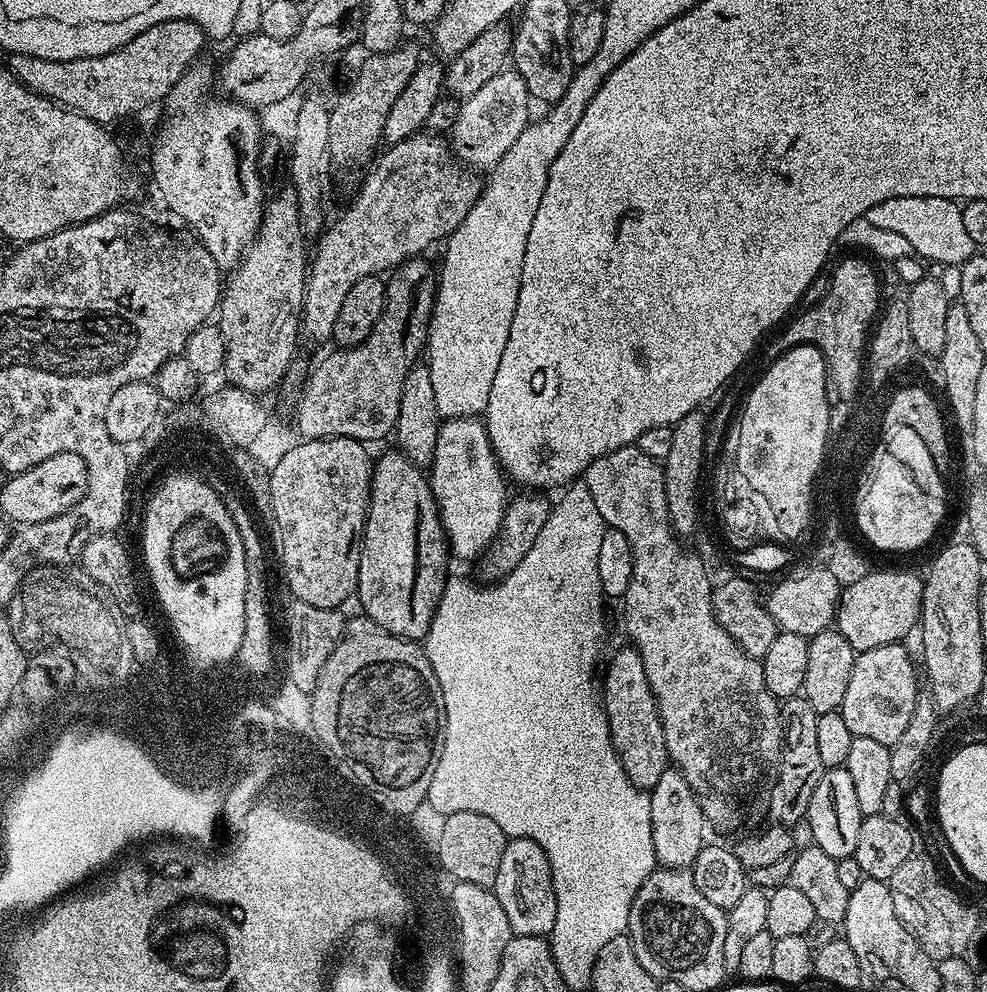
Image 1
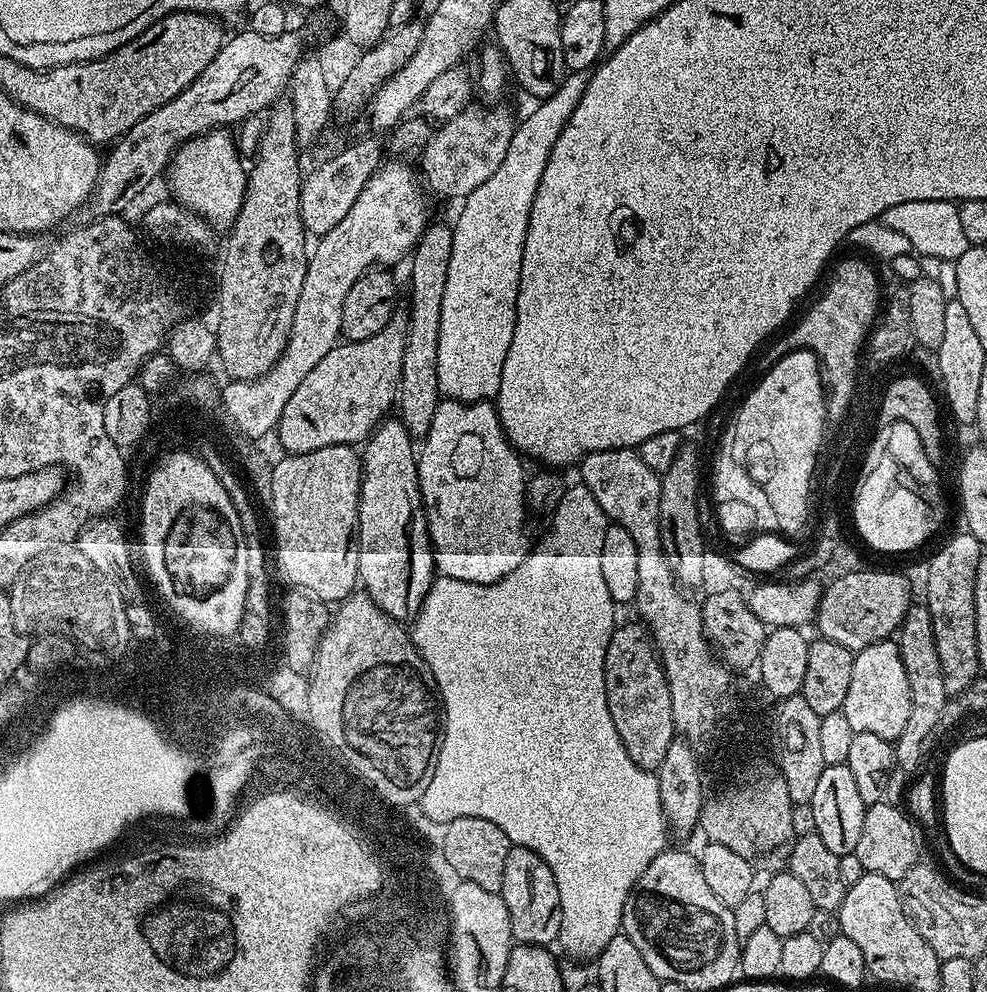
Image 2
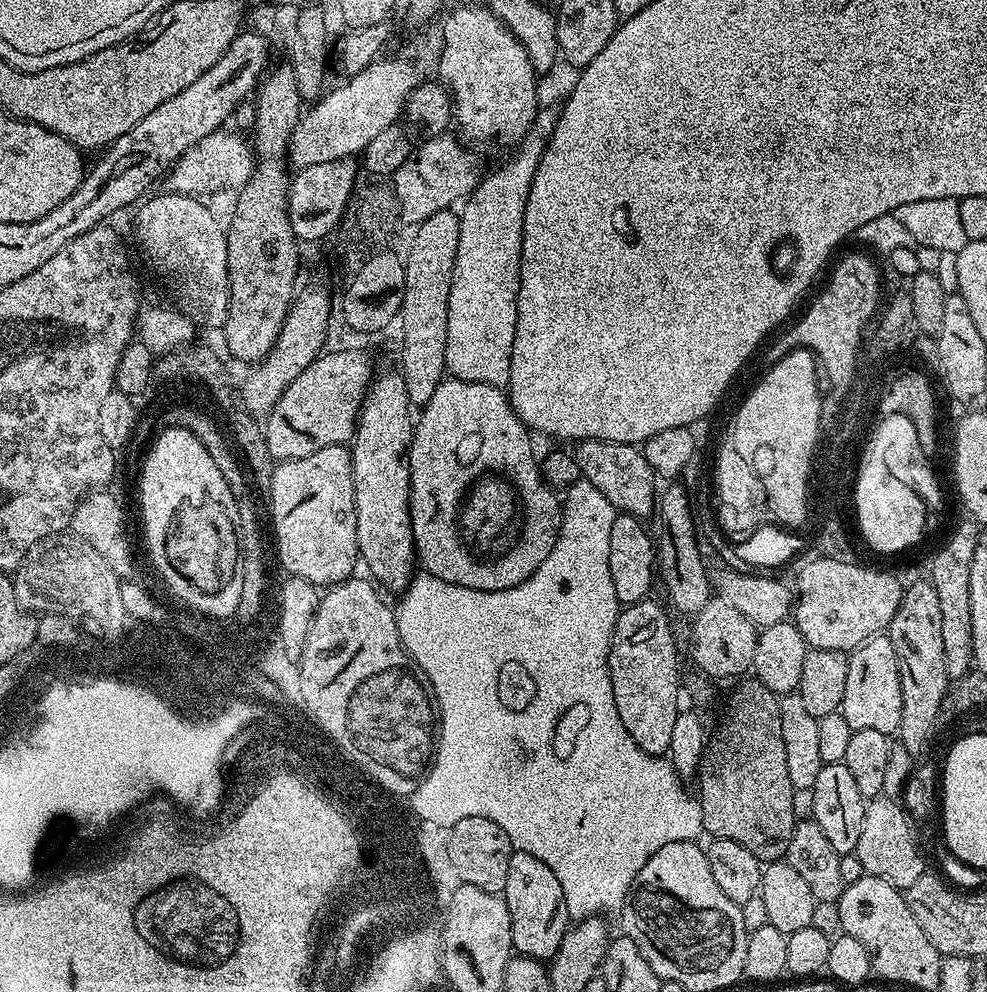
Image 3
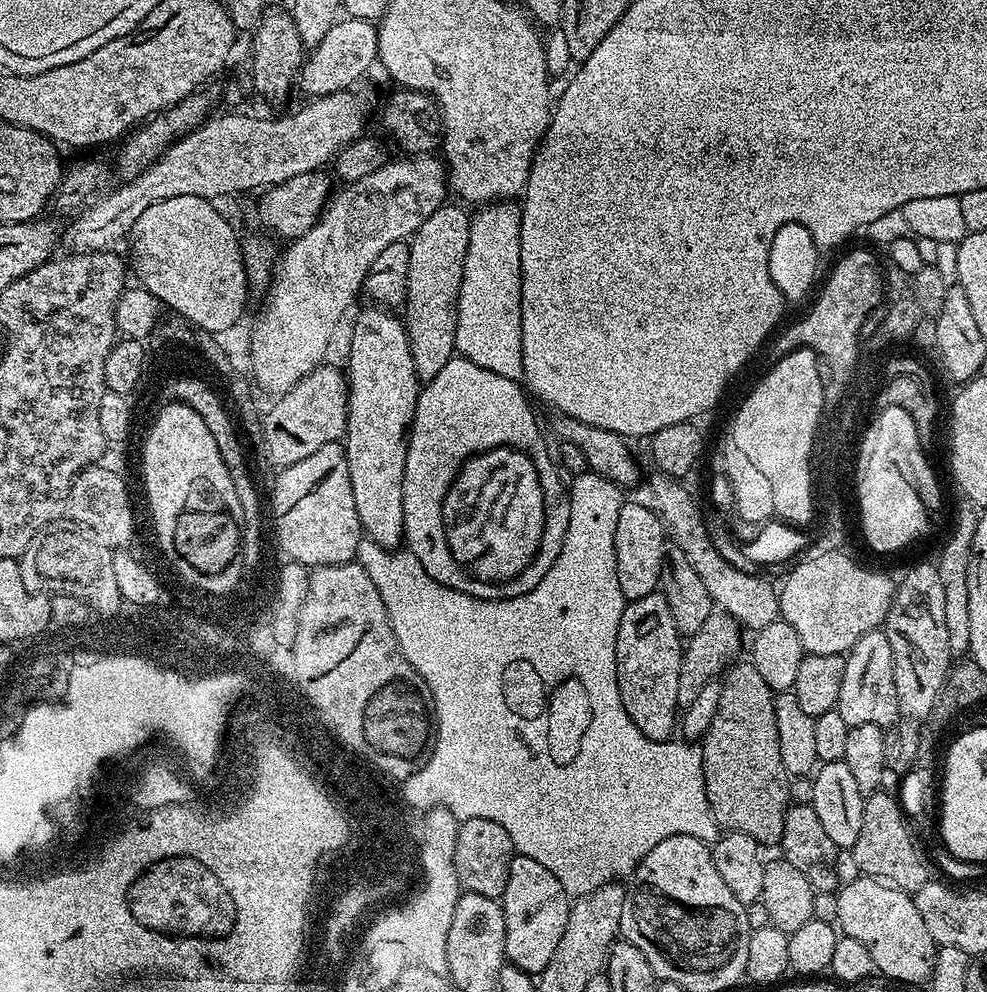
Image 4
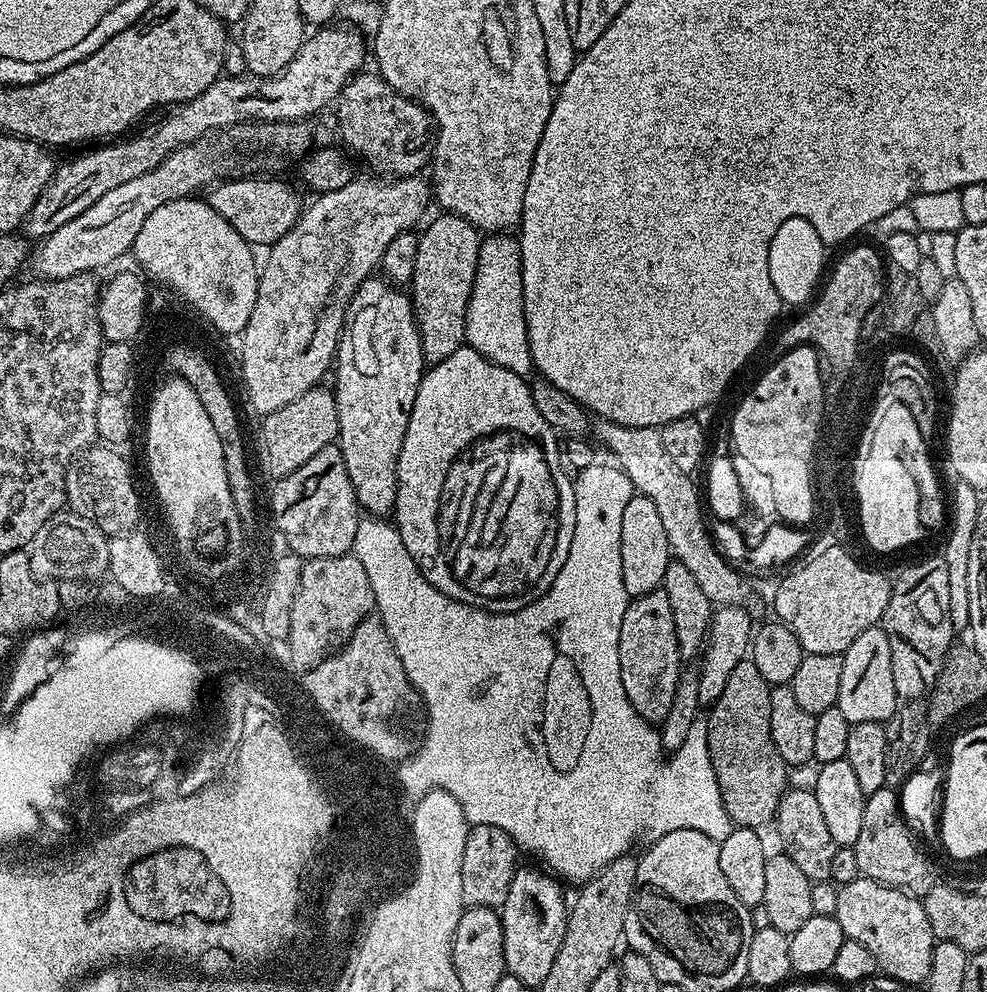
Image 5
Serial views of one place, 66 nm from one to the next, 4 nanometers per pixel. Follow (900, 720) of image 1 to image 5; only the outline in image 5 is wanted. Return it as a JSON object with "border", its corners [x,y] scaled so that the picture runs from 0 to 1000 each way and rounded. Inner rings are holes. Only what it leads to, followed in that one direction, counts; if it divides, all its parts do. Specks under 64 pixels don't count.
{"border":[[[895,632],[873,635],[853,660],[853,689],[847,714],[853,716],[859,730],[896,730],[910,718],[910,703],[906,696],[906,675],[902,675],[902,647],[898,647]]]}

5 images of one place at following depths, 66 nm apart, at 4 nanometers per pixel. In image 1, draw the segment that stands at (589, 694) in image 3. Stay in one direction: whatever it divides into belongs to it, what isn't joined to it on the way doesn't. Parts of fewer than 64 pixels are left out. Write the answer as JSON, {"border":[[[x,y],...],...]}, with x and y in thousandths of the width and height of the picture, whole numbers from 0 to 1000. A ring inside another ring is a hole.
{"border":[[[591,486],[574,489],[567,498],[567,505],[564,503],[560,507],[559,517],[546,535],[541,550],[537,551],[529,567],[517,575],[510,585],[490,591],[494,593],[485,593],[484,590],[459,580],[450,589],[444,615],[436,627],[434,640],[428,646],[430,657],[436,663],[436,671],[440,671],[444,692],[448,692],[448,704],[452,712],[448,764],[444,764],[444,776],[440,776],[440,788],[436,788],[433,808],[451,824],[464,821],[468,817],[492,821],[492,825],[497,825],[499,829],[505,829],[505,833],[509,833],[512,843],[521,847],[537,845],[545,849],[545,853],[553,857],[553,865],[557,869],[563,913],[582,913],[582,929],[592,929],[592,946],[626,946],[635,941],[640,906],[646,901],[657,882],[667,874],[659,829],[659,801],[653,795],[642,792],[638,784],[634,784],[634,776],[630,776],[628,762],[620,751],[618,732],[606,701],[604,664],[607,663],[608,652],[612,649],[614,608],[606,587],[606,554],[614,529],[610,518],[606,518],[602,498],[598,498]]]}

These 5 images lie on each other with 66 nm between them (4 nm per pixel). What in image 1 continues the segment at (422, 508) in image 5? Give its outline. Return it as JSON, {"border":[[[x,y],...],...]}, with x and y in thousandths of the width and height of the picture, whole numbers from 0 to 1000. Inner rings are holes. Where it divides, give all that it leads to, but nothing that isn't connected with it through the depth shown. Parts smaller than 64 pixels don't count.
{"border":[[[469,419],[447,426],[436,469],[436,487],[457,559],[485,566],[502,546],[517,505],[517,488],[501,458],[489,422]]]}

